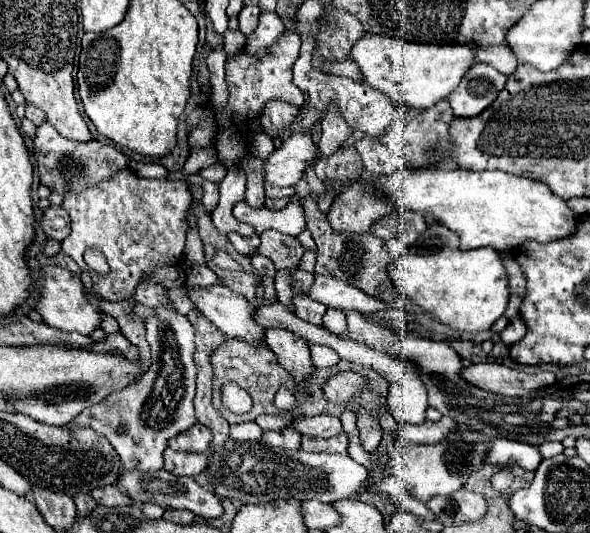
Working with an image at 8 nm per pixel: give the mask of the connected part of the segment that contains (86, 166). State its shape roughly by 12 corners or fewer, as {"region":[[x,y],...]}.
{"region":[[48,122],[34,154],[40,182],[82,190],[128,166],[116,146],[74,142]]}

